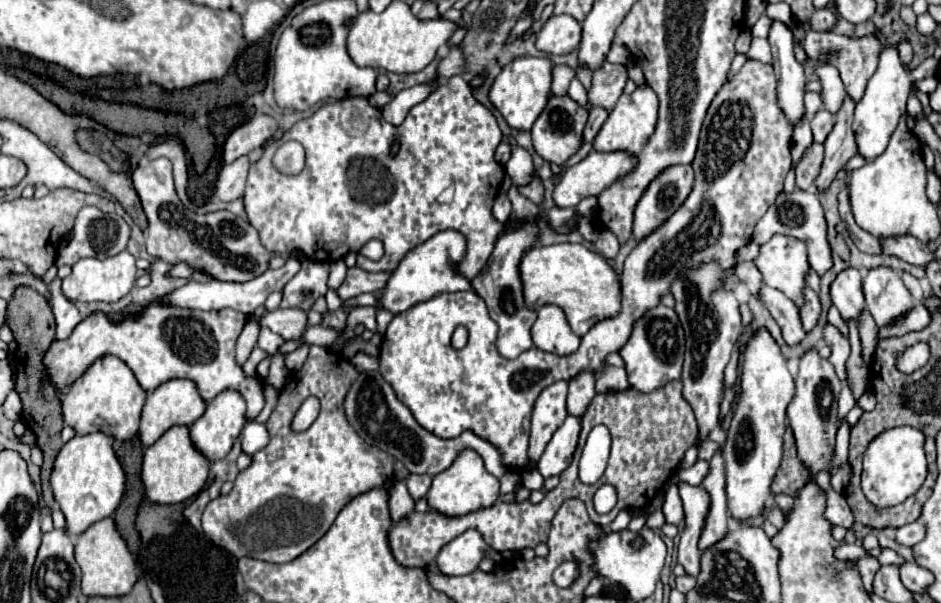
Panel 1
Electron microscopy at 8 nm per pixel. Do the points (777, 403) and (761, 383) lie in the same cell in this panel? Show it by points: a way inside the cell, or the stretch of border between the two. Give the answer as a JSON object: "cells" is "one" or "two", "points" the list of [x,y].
{"cells":"one","points":[[769,393]]}

